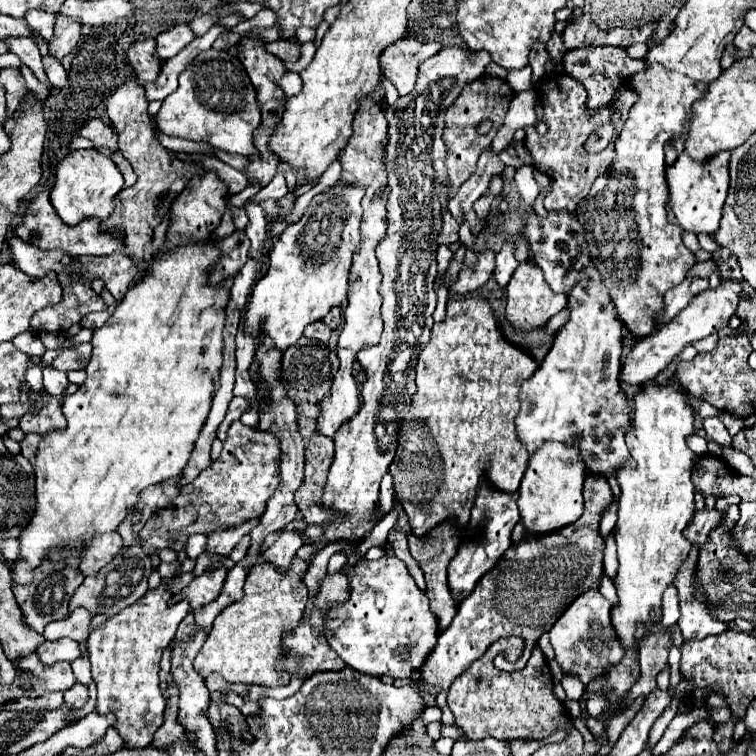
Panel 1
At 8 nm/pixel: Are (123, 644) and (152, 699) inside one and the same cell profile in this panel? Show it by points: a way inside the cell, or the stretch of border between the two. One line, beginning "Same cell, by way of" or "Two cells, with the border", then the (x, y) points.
Same cell, by way of (135, 671), (148, 684)

